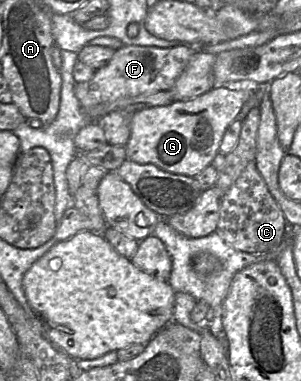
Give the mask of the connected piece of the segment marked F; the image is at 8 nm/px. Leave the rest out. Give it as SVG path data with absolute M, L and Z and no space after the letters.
M124 45L121 49L116 50L106 66L94 72L91 80L75 82L75 96L82 107L90 107L103 102L112 102L122 97L170 91L195 51L197 51L195 48L189 46L160 48Z

